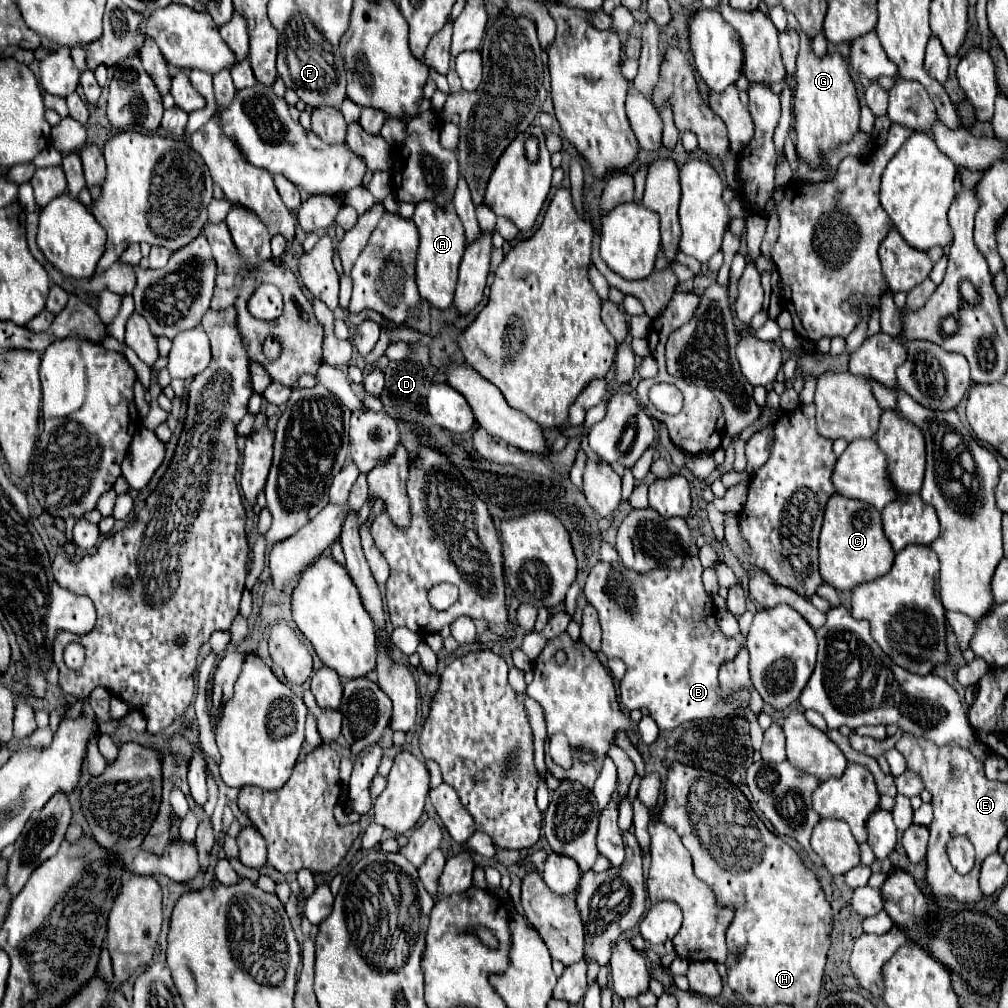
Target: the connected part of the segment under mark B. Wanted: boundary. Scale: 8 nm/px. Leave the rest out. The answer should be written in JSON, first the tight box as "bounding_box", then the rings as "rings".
{"bounding_box":[583,559,747,729],"rings":[[[687,559],[683,569],[653,569],[651,573],[639,575],[631,579],[631,571],[621,563],[603,563],[599,561],[587,575],[583,595],[589,605],[599,613],[603,641],[601,651],[607,657],[617,657],[625,661],[627,673],[619,685],[621,703],[633,709],[649,709],[649,717],[659,725],[659,729],[675,729],[677,725],[703,717],[725,717],[735,715],[731,703],[747,701],[747,693],[727,695],[719,687],[719,665],[727,659],[733,659],[743,645],[743,635],[727,639],[717,627],[717,613],[713,609],[713,601],[707,595],[703,581],[703,567],[699,559]]]}

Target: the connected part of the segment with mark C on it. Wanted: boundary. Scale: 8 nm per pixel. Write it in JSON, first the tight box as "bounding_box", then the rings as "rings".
{"bounding_box":[819,493,895,591],"rings":[[[839,493],[831,495],[825,507],[825,519],[819,537],[819,573],[823,581],[837,591],[851,591],[855,589],[855,585],[873,581],[875,577],[889,573],[893,559],[895,551],[883,535],[879,511],[863,501],[847,499]]]}

